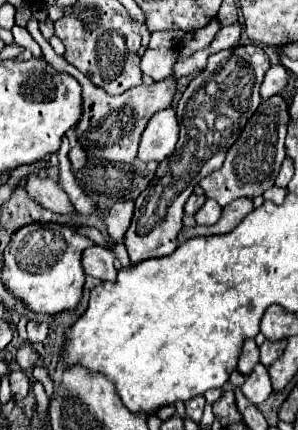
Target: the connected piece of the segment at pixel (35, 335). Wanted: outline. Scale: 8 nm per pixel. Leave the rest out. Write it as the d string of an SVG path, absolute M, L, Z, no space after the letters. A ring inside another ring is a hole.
M29 322L27 324L27 334L29 334L29 342L43 342L47 338L47 324L43 322Z

